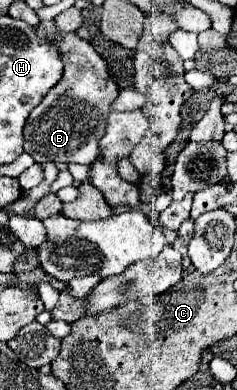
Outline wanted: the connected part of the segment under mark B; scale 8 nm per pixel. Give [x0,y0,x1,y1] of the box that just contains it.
[25,21,119,165]

